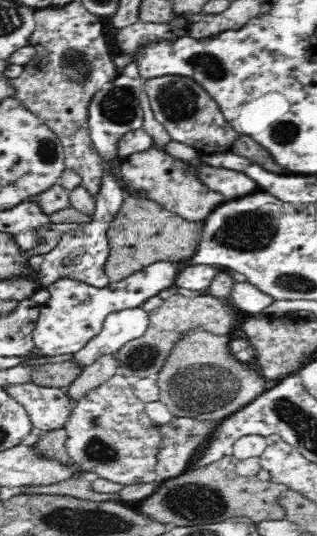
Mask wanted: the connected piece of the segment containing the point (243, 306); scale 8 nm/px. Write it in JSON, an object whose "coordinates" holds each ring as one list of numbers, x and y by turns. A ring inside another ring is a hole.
{"coordinates":[[235,282,227,302,247,315,259,315,274,303,274,299,251,283]]}

